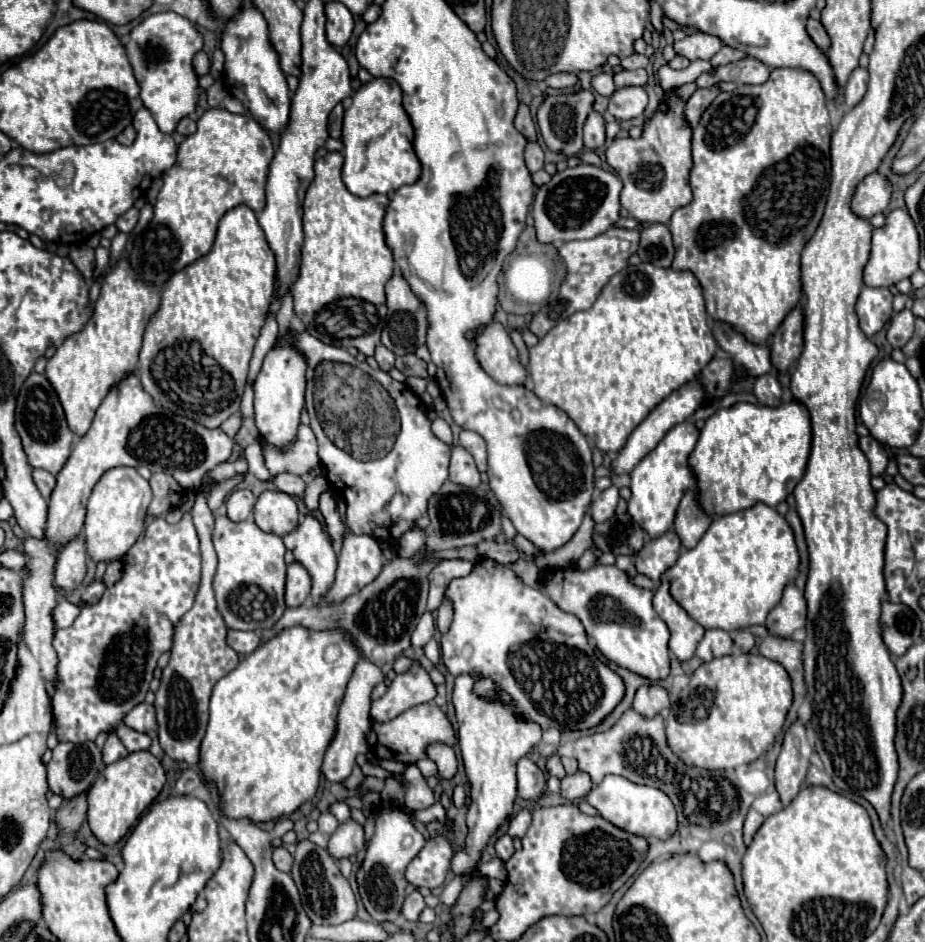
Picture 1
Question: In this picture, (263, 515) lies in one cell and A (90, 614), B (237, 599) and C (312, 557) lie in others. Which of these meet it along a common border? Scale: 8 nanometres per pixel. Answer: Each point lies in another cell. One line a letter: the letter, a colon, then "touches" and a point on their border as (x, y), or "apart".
A: apart
B: touches (265, 531)
C: touches (292, 529)

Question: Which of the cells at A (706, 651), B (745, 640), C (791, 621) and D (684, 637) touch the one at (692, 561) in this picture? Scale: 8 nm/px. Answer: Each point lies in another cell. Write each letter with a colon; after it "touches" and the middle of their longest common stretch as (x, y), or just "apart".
A: touches (719, 629)
B: touches (739, 629)
C: touches (777, 602)
D: touches (681, 605)

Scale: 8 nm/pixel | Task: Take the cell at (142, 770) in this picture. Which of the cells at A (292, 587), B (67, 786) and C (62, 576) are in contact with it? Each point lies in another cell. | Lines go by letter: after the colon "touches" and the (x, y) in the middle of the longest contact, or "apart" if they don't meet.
A: apart
B: touches (95, 778)
C: apart

